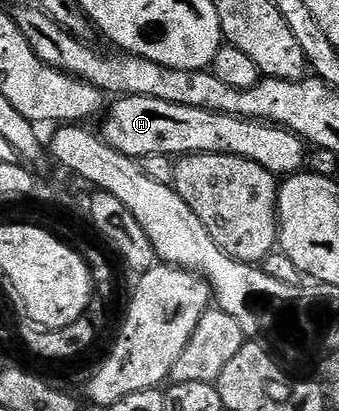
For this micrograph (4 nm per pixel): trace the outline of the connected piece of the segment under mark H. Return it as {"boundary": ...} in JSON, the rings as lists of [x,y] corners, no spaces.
{"boundary":[[[120,96],[116,101],[119,102],[112,107],[111,114],[109,109],[102,118],[101,136],[107,144],[126,157],[170,158],[172,155],[189,153],[228,153],[253,159],[253,163],[261,163],[261,167],[276,175],[294,175],[309,161],[307,142],[280,125],[271,125],[267,121],[250,121],[224,113],[210,113],[208,109],[185,107],[177,103],[165,103],[165,99],[156,97]]]}

